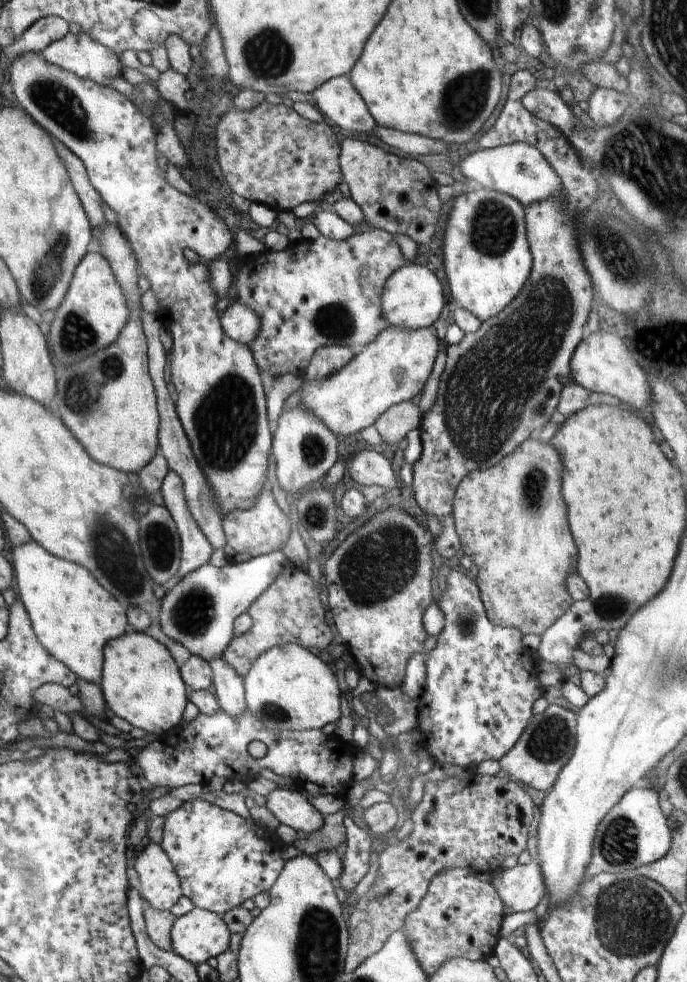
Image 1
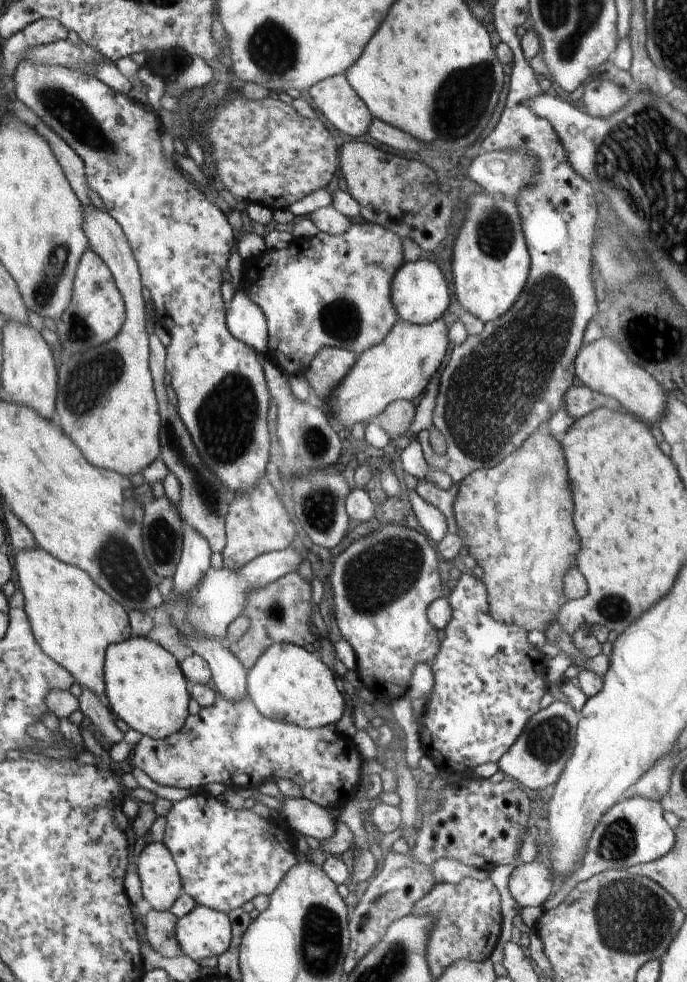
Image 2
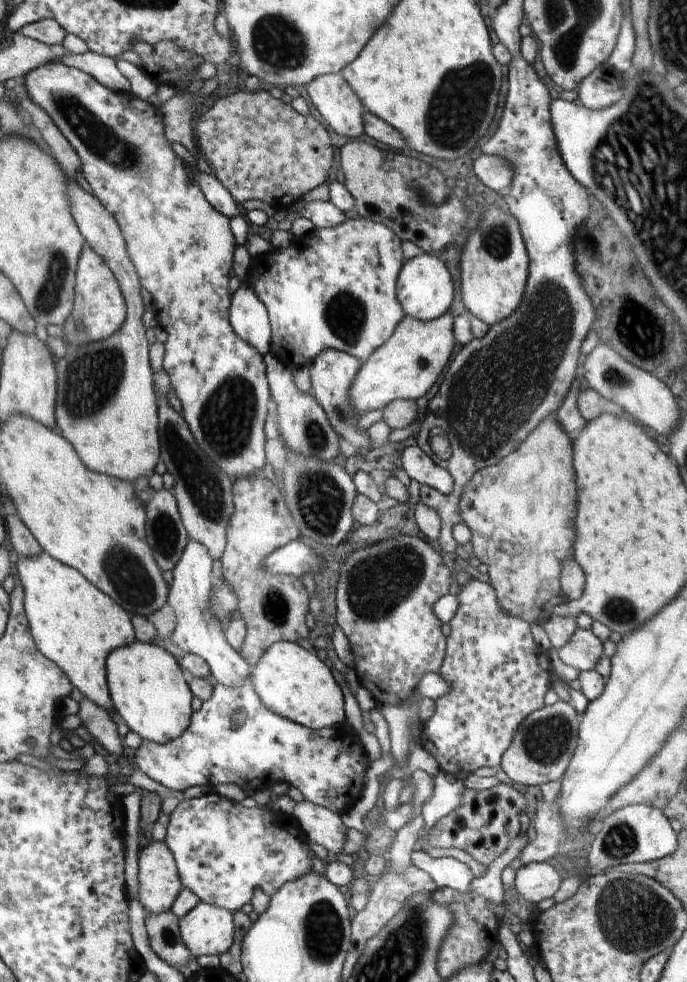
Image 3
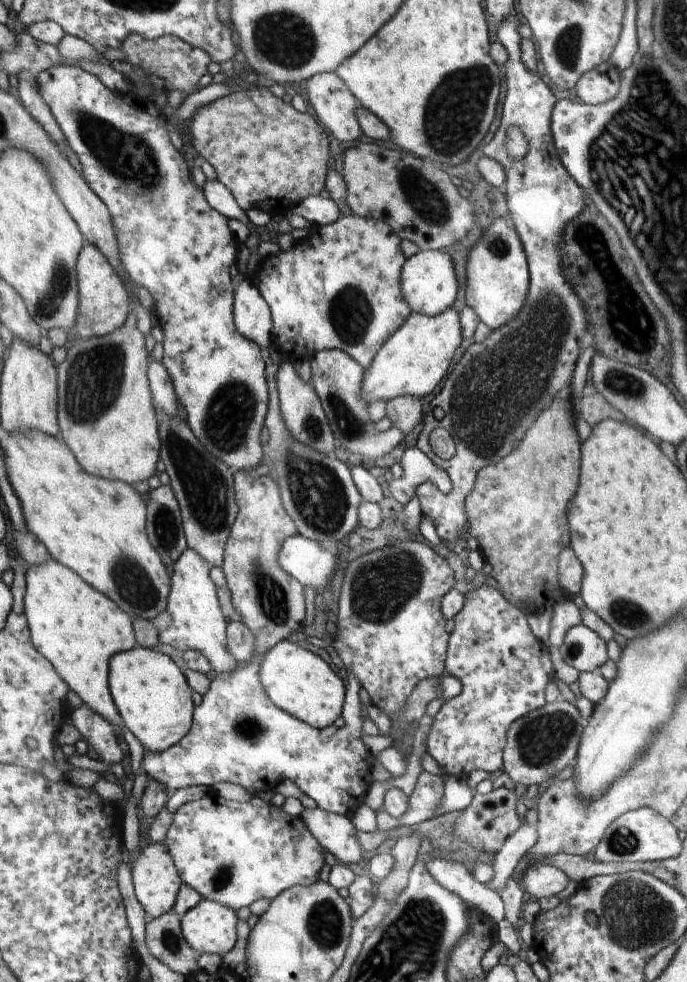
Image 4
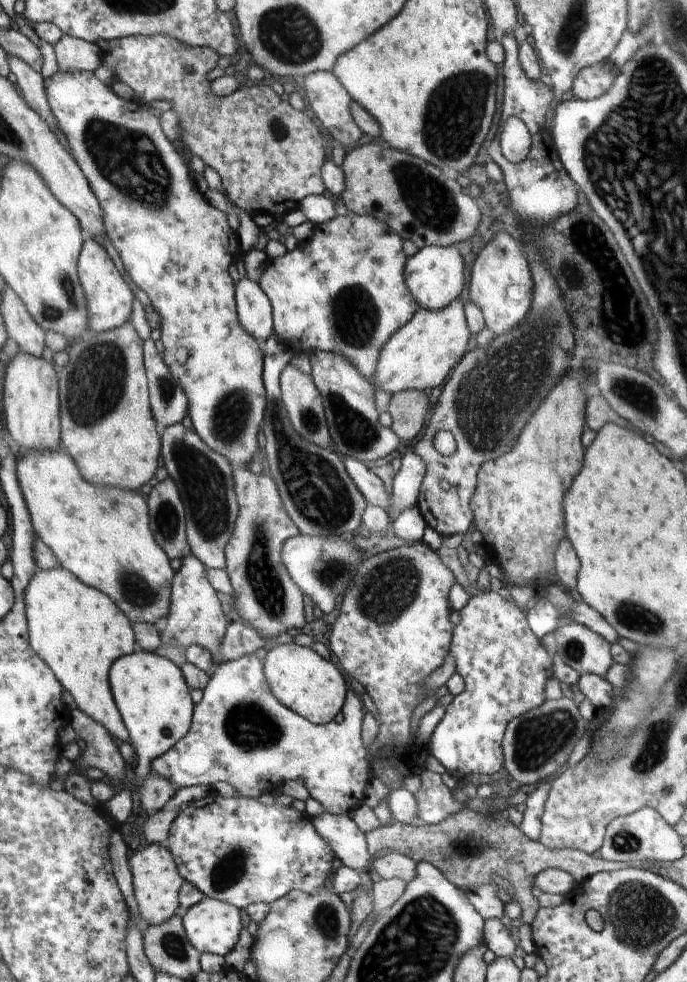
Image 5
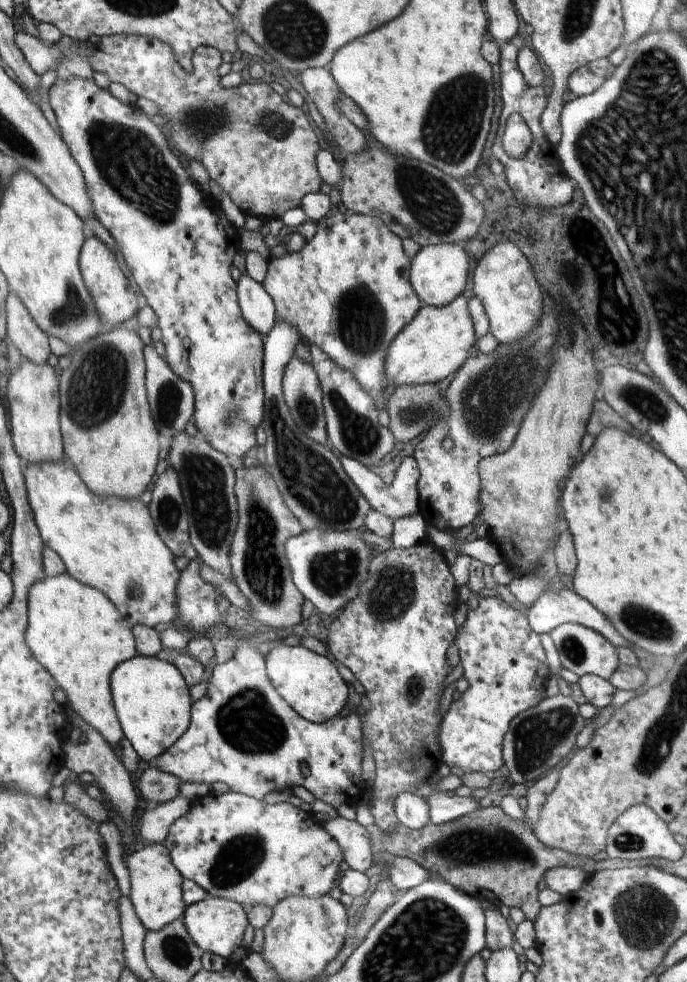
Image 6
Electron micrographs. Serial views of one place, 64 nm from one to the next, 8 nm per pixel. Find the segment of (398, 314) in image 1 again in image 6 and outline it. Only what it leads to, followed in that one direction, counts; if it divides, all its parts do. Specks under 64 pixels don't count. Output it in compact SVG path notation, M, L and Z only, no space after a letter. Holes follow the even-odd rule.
M457 243L437 244L421 247L418 254L410 260L408 274L410 284L422 304L443 307L448 306L462 294L468 284L468 270L470 270L470 258L464 248L460 248Z

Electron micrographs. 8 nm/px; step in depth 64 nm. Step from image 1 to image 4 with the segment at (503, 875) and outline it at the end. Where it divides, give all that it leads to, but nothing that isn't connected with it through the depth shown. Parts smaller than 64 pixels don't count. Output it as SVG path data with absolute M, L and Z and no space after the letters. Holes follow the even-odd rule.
M537 863L524 872L519 886L532 900L539 901L540 898L560 894L568 880L568 876L552 864Z

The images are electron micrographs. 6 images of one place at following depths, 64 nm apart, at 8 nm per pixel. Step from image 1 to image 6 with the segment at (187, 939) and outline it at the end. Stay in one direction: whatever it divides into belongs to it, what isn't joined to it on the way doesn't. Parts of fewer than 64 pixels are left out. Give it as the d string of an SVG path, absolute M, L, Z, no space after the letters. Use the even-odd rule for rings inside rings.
M208 895L204 900L187 906L182 917L190 938L203 953L212 952L228 959L235 954L238 946L241 946L246 926L249 924L245 910L245 906L232 900Z

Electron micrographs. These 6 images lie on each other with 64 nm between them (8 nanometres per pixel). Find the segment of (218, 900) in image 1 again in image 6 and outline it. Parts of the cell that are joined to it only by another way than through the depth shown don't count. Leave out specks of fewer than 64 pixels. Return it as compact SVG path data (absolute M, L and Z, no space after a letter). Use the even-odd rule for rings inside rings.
M234 791L224 794L211 792L204 798L192 800L188 812L186 812L184 816L180 816L176 822L172 822L172 826L169 828L168 836L163 842L163 845L167 847L176 870L178 870L185 879L195 882L202 890L205 890L214 898L232 900L232 902L236 902L236 904L241 904L245 907L264 904L272 908L272 906L276 906L282 898L292 896L292 894L303 895L308 898L322 898L322 896L326 896L332 888L337 886L339 874L344 868L344 854L342 854L340 846L336 844L336 840L330 838L330 834L316 822L310 812L306 812L300 807L293 806L290 803L268 804L268 802L256 800L256 798Z

